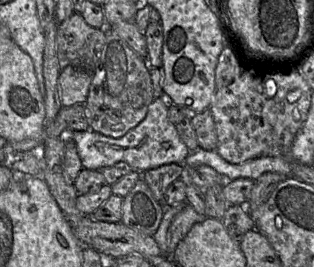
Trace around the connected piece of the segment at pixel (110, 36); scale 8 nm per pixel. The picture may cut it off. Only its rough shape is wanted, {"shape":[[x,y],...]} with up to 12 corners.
{"shape":[[105,29],[84,103],[89,128],[122,137],[155,99],[146,60]]}

